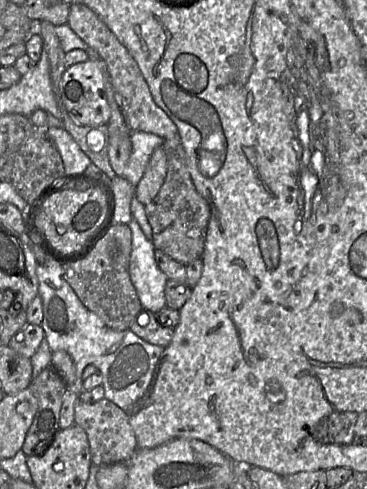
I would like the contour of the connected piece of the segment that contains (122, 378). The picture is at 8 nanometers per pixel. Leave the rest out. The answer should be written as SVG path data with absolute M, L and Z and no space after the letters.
M30 245L30 248L38 263L38 295L43 306L40 325L45 339L52 351L66 351L76 366L76 380L68 386L69 390L75 394L83 392L82 375L85 367L92 364L102 373L105 398L128 412L147 392L164 348L144 341L130 329L115 331L107 327L100 317L84 306L65 280L63 265L46 256L36 245Z

